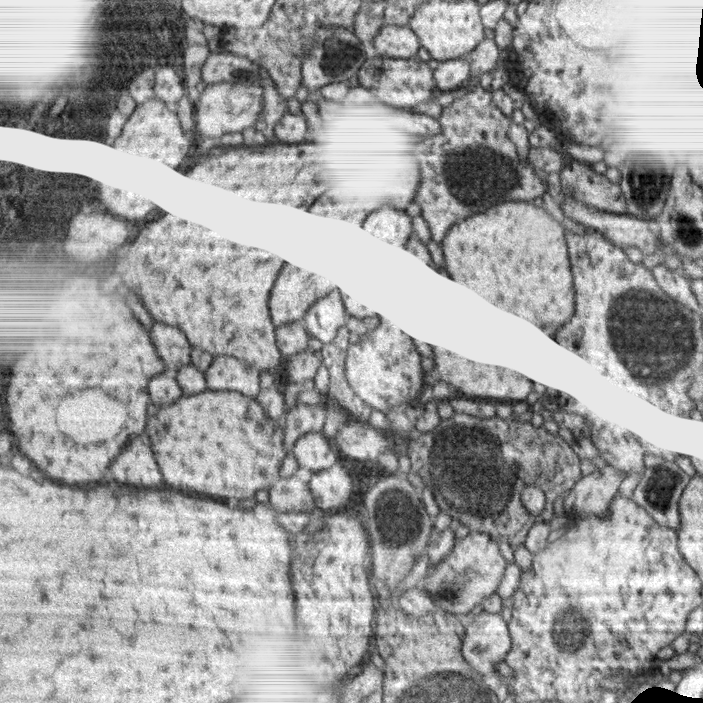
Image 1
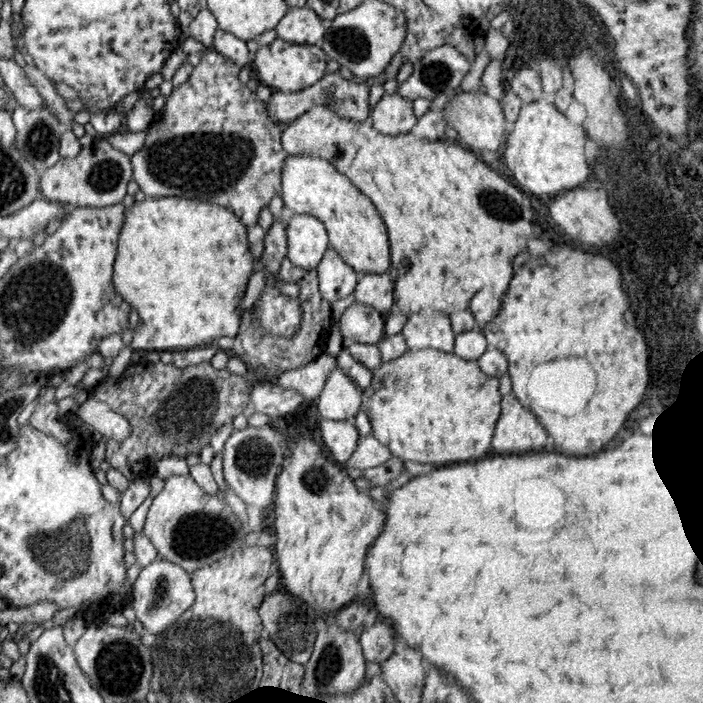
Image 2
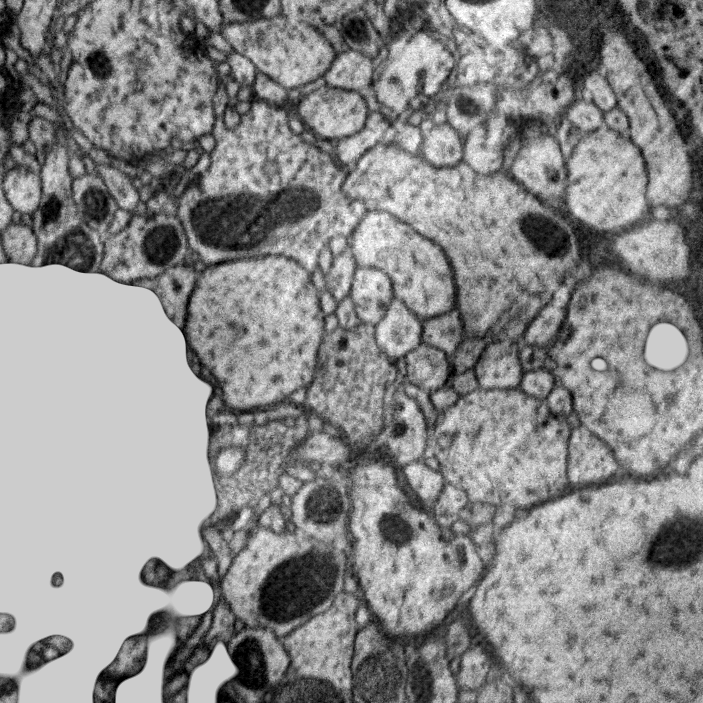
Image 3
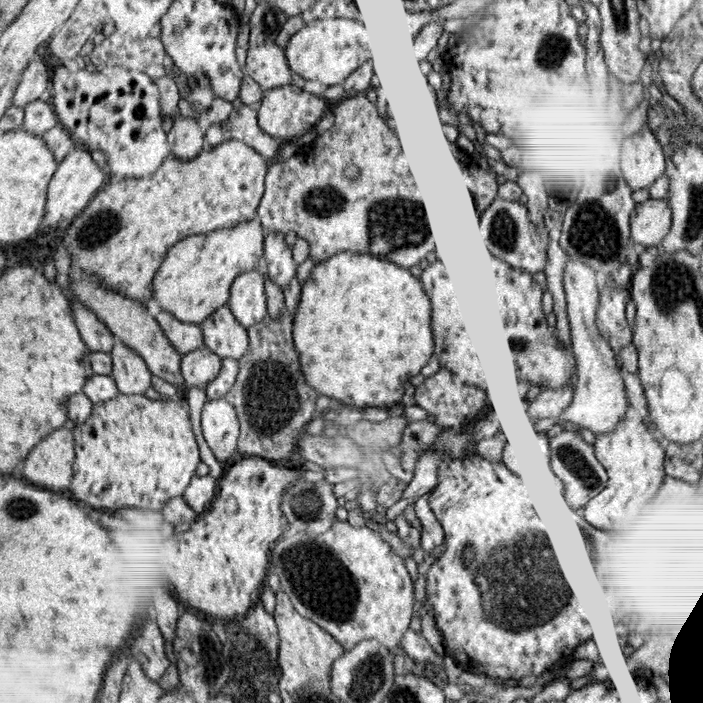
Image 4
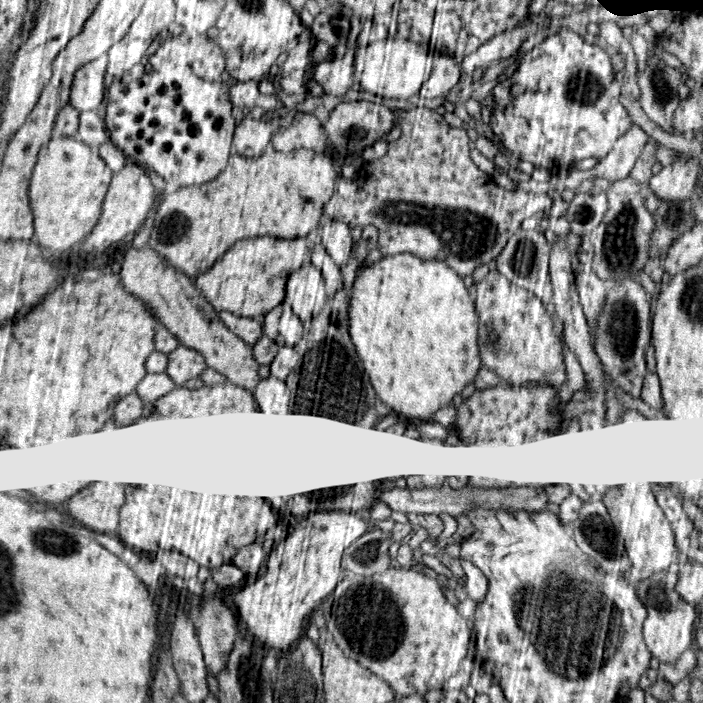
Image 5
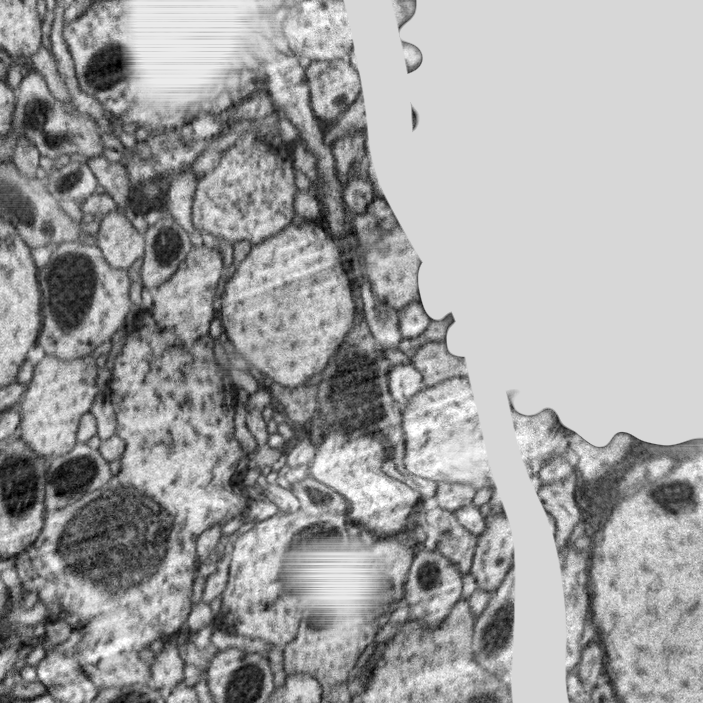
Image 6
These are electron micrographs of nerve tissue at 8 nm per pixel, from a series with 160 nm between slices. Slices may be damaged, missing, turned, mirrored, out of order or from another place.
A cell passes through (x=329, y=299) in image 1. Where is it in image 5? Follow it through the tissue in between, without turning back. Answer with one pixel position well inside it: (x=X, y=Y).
(x=279, y=324)

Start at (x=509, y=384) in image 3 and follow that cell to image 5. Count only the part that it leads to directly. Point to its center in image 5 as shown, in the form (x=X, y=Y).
(x=182, y=365)

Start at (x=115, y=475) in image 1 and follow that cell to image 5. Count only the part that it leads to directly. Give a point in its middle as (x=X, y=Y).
(x=96, y=508)

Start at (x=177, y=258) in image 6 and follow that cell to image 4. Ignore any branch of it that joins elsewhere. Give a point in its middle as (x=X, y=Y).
(x=503, y=228)

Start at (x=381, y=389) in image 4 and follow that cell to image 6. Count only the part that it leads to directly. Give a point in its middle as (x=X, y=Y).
(x=289, y=306)

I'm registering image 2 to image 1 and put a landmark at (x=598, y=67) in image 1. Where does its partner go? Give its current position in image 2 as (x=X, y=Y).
(x=85, y=47)

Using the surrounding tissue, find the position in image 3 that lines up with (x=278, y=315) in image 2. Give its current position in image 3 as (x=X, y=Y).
(x=340, y=369)

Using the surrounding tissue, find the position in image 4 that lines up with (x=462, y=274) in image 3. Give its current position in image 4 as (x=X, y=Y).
(x=167, y=282)

